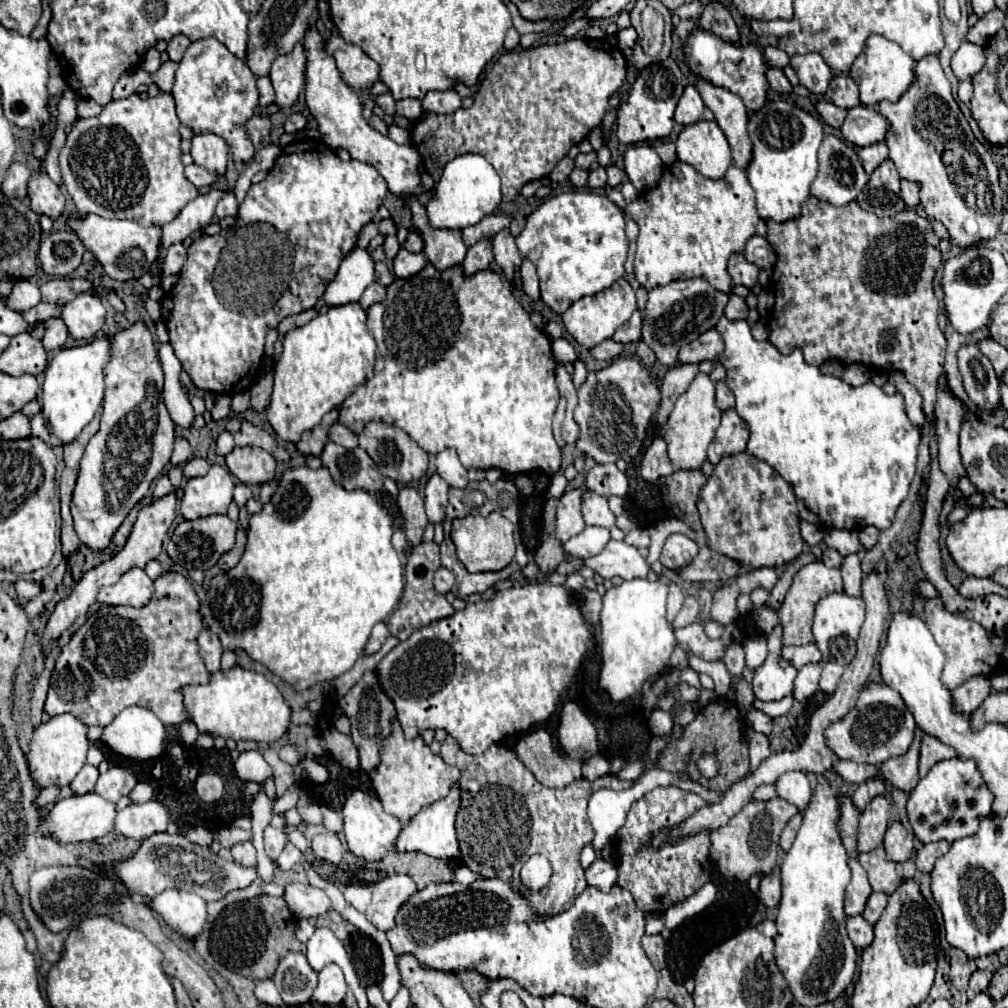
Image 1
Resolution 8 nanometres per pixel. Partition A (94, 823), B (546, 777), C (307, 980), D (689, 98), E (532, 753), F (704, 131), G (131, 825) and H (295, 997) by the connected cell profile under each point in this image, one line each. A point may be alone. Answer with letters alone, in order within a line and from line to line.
A
B E
C H
D
F
G

